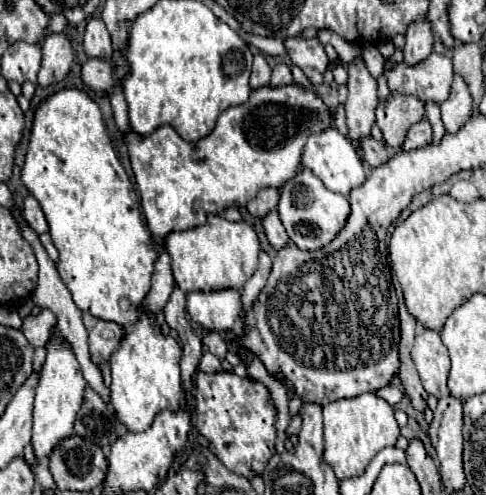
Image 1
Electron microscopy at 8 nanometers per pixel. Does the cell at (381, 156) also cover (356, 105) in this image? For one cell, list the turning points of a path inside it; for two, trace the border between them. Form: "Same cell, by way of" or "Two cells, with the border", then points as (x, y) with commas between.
Two cells, with the border (361, 157), (363, 156), (363, 152), (360, 148), (359, 140), (360, 138), (365, 138), (367, 135), (370, 134)

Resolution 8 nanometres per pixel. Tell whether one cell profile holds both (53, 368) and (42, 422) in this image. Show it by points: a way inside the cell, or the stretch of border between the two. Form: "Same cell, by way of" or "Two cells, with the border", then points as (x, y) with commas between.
Same cell, by way of (55, 393)

